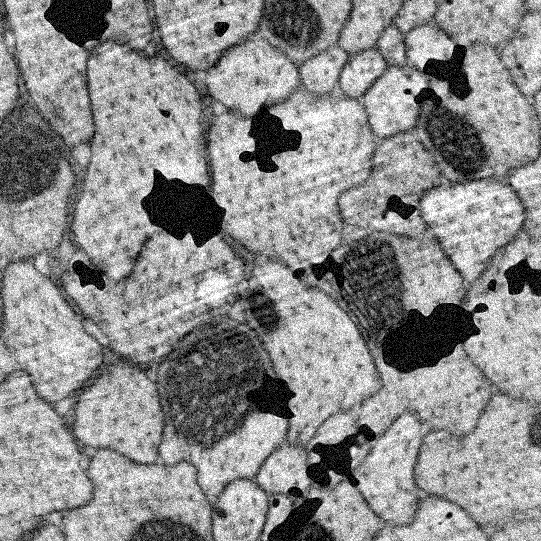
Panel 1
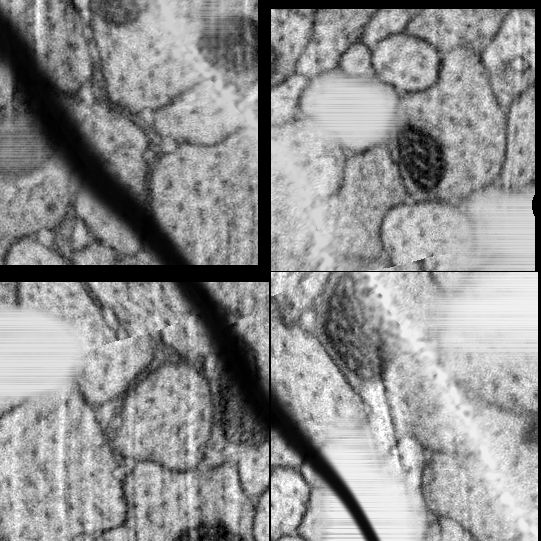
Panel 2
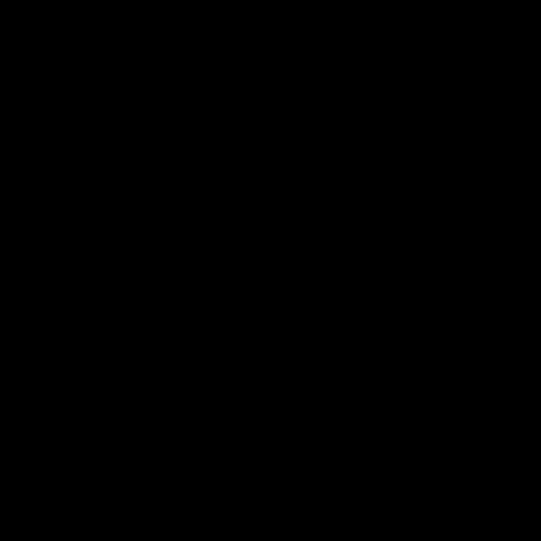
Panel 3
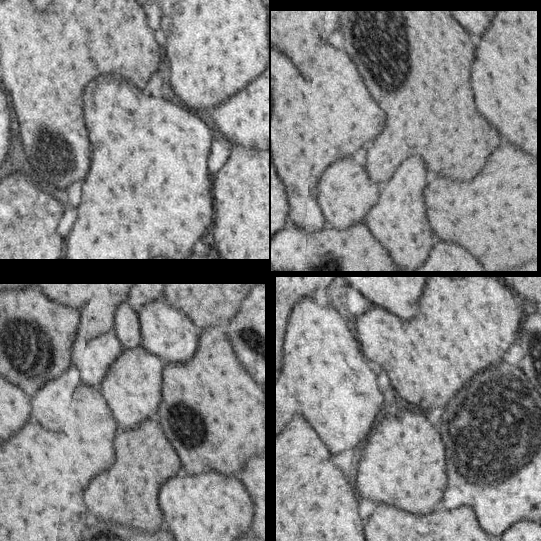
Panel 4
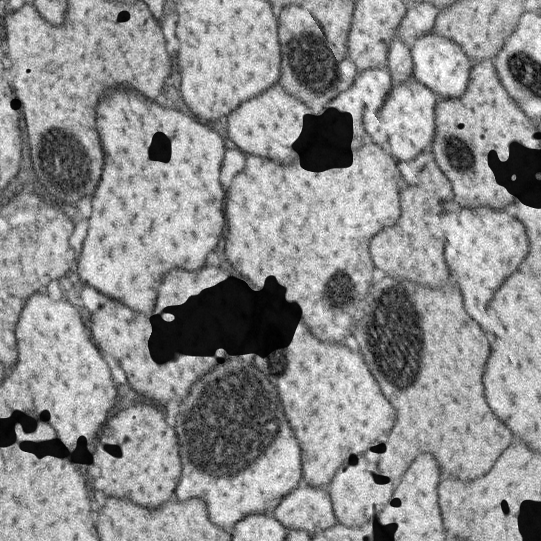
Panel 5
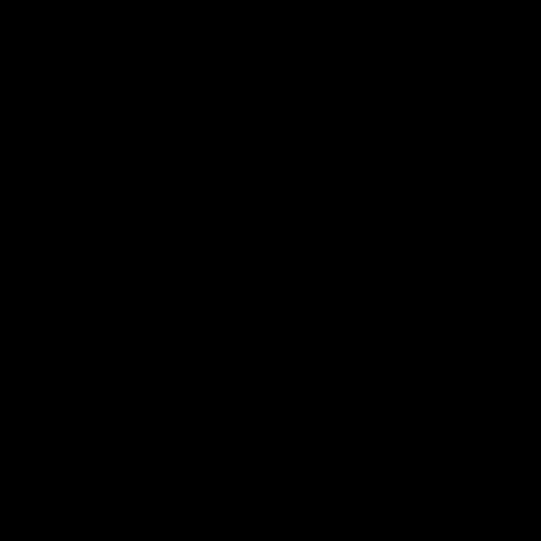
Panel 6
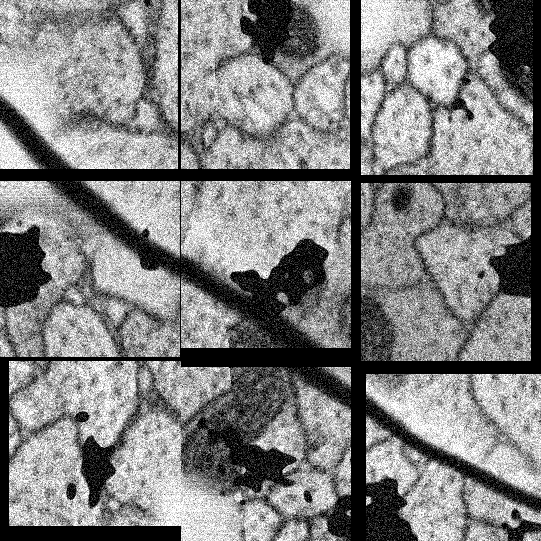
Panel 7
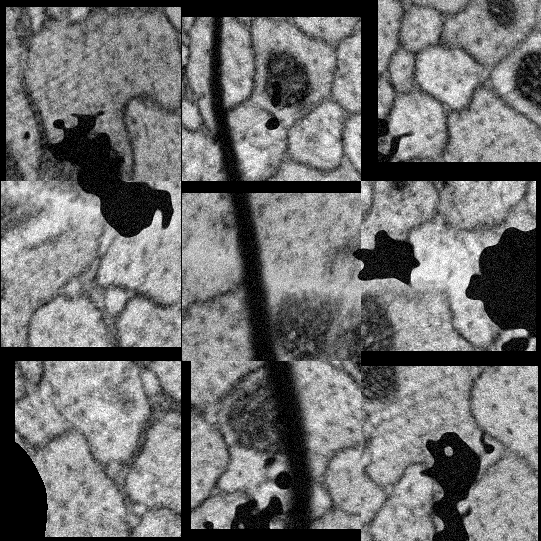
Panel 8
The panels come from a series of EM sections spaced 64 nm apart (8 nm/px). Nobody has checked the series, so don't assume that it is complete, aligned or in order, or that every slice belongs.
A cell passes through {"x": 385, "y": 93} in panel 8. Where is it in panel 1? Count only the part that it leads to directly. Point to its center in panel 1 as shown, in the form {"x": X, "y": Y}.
{"x": 361, "y": 69}

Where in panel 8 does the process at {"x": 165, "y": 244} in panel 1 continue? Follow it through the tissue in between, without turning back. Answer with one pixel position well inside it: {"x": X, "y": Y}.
{"x": 227, "y": 349}

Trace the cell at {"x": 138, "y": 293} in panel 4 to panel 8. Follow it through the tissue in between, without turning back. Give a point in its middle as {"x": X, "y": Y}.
{"x": 420, "y": 29}

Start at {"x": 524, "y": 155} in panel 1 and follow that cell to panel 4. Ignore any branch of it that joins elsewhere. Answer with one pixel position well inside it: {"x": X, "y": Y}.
{"x": 213, "y": 415}

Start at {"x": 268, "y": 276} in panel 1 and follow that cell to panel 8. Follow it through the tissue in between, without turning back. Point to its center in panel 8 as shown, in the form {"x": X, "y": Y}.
{"x": 311, "y": 407}

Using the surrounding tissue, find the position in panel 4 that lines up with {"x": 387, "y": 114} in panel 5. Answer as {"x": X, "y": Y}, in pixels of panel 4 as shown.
{"x": 118, "y": 390}

